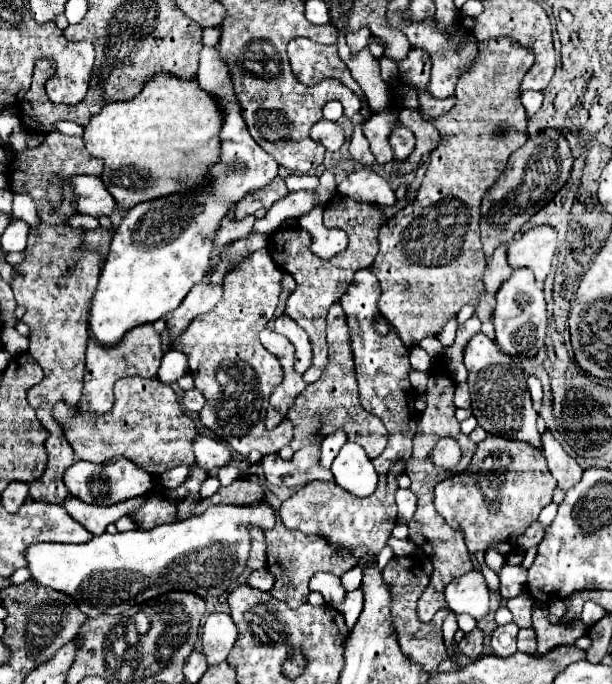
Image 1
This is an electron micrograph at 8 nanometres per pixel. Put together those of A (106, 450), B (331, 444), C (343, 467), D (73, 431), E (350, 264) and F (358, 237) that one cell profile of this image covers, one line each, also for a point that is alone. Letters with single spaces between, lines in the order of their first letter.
A D
B
C
E F

